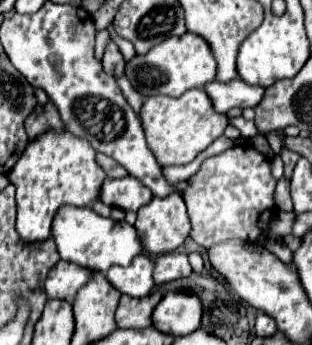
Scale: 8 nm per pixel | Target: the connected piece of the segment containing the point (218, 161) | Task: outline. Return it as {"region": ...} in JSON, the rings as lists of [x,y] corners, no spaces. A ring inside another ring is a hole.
{"region":[[[238,144],[208,158],[184,190],[184,202],[192,222],[190,236],[202,248],[224,240],[250,240],[256,244],[272,218],[274,188],[276,180],[270,174],[266,156],[250,144]]]}

